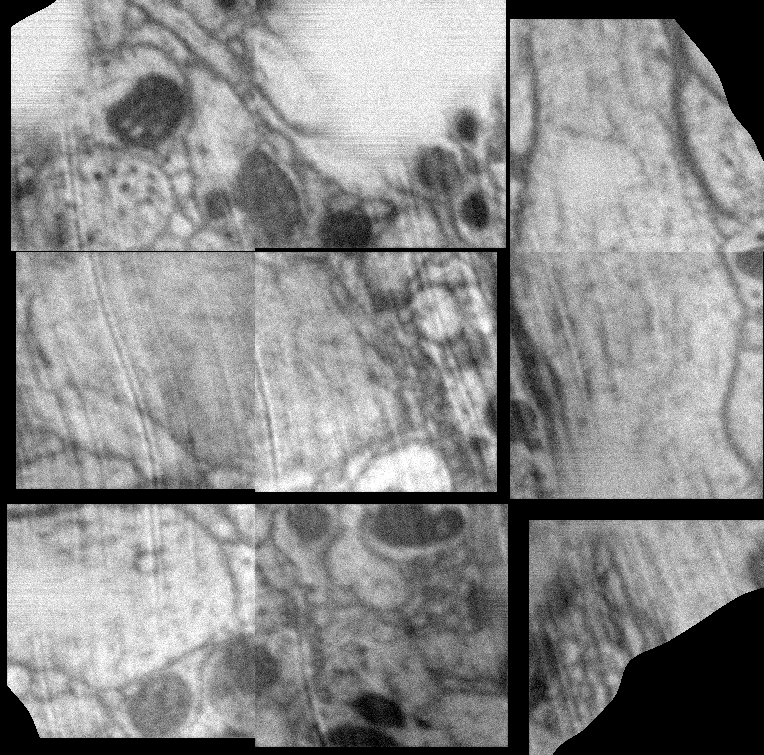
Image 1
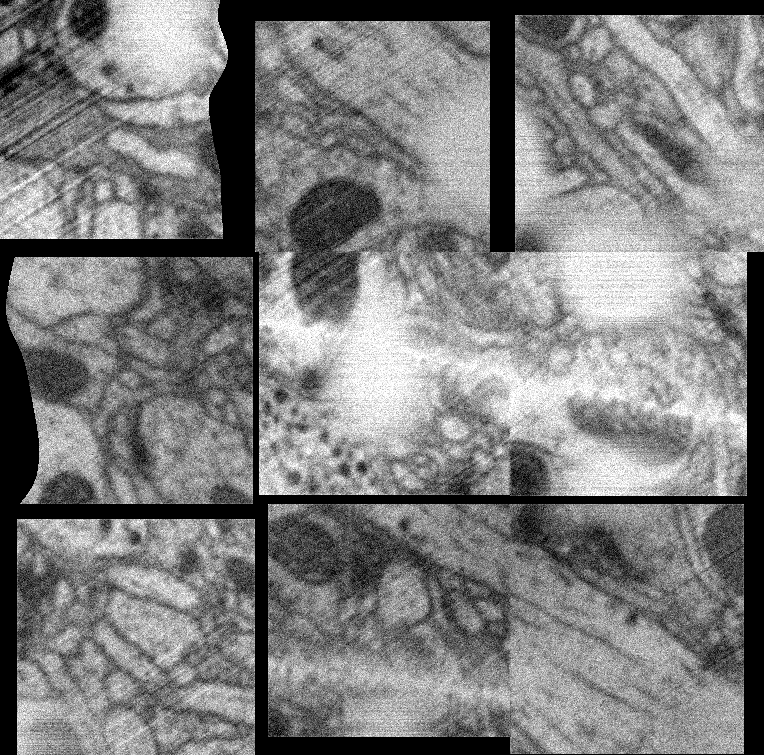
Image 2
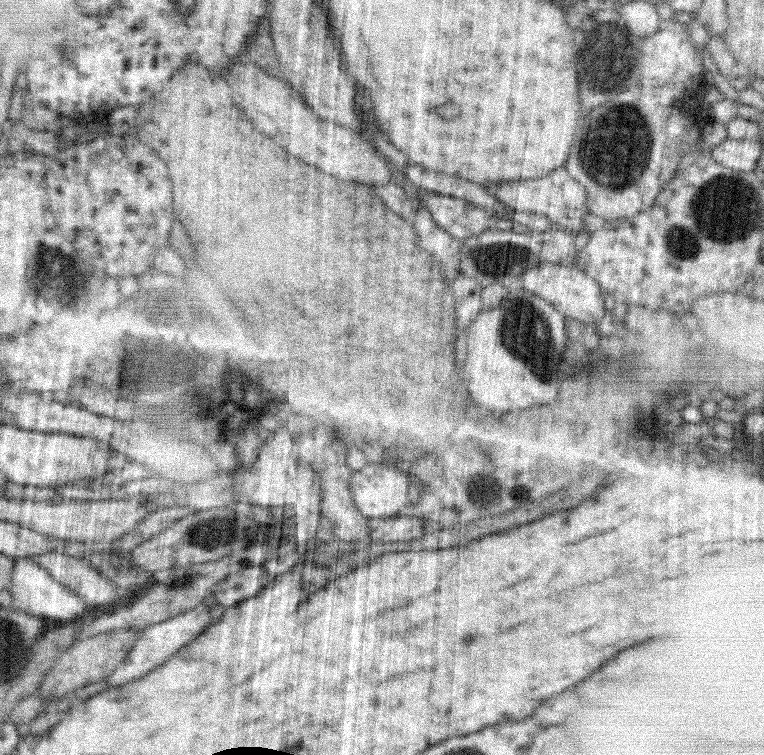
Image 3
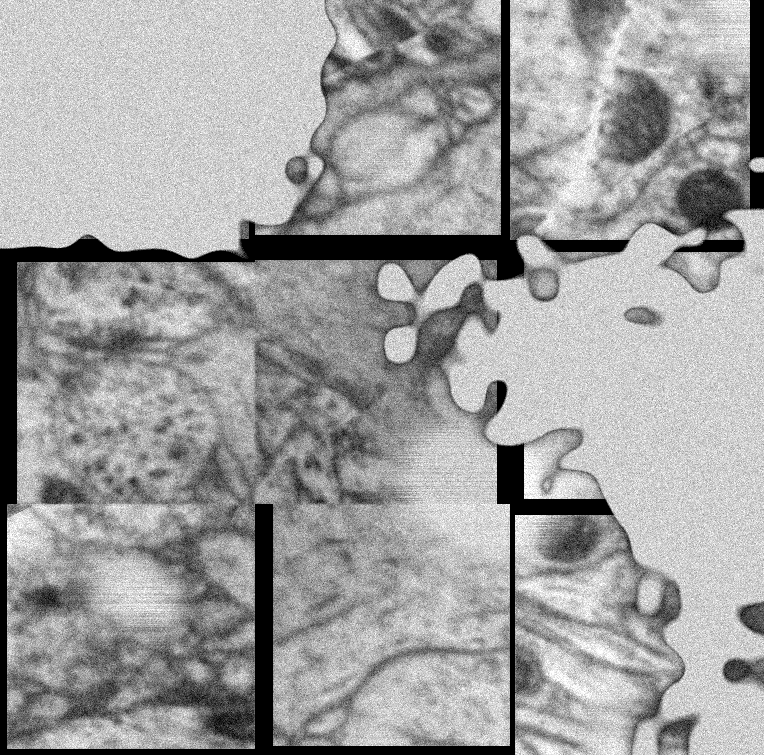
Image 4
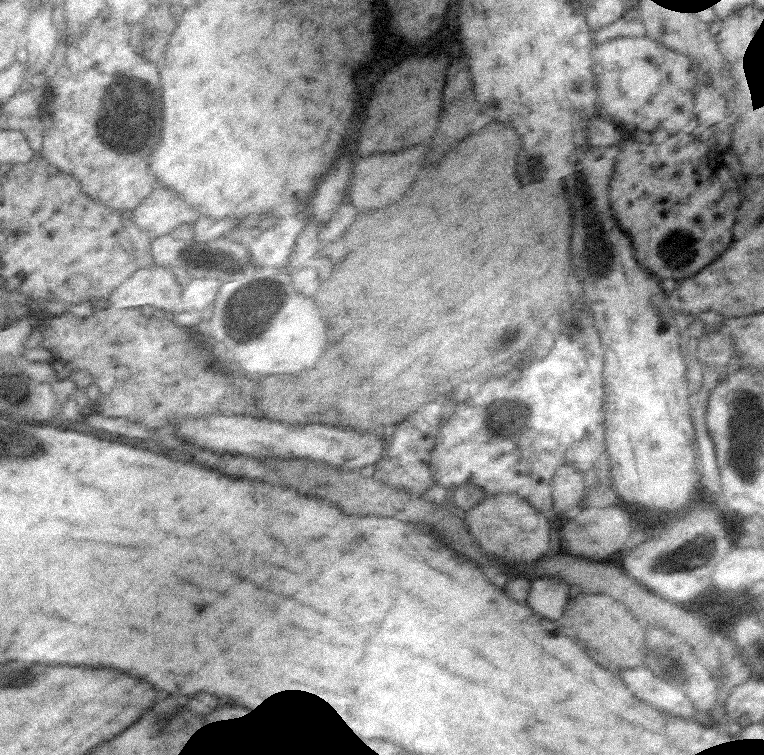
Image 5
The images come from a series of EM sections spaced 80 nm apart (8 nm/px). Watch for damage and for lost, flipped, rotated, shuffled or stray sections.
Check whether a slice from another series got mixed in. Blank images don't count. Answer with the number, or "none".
2

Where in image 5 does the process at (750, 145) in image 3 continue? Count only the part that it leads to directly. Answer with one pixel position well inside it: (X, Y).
(12, 146)

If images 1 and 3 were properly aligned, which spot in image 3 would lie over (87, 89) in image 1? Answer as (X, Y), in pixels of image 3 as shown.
(2, 239)

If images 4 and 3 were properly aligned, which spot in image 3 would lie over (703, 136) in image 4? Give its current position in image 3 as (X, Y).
(725, 142)

